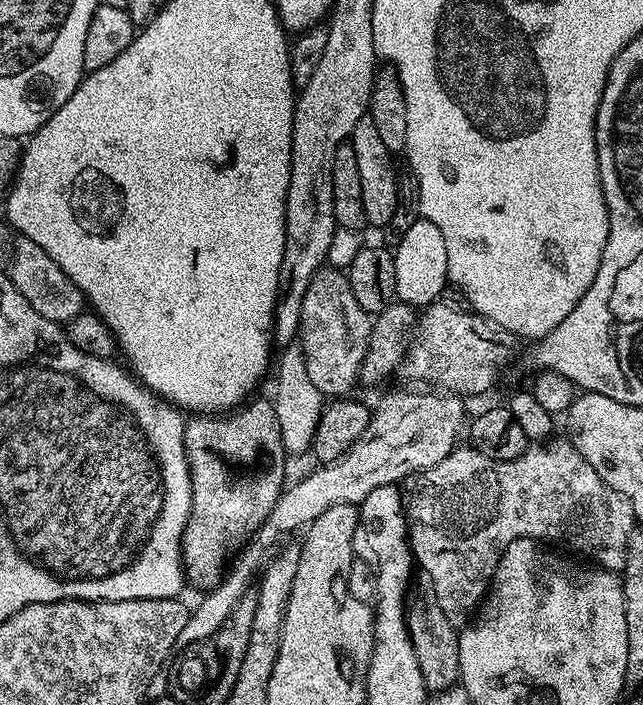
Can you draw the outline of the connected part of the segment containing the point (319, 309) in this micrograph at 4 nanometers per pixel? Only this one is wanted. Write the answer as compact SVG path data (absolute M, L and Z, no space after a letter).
M325 266L312 275L306 298L302 298L302 318L298 343L305 354L307 373L324 398L344 398L356 384L356 375L365 367L364 355L368 352L368 339L372 333L373 317L354 298L347 275L341 269Z

